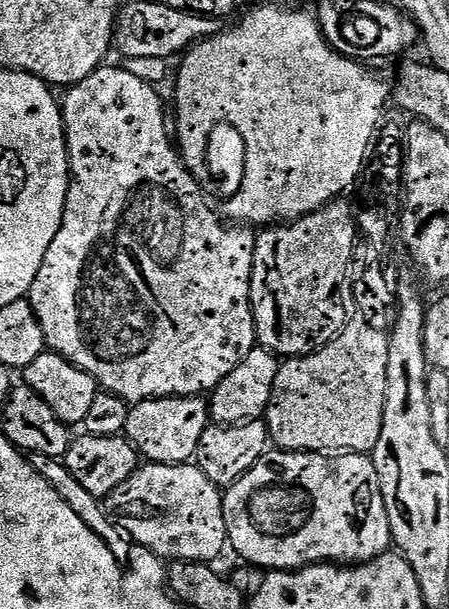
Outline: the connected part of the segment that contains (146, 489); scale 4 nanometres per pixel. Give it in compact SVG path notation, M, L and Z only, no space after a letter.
M196 463L141 464L135 473L131 473L115 491L108 494L106 505L122 522L133 542L145 545L161 559L170 557L173 562L212 563L228 545L221 486L214 484Z

